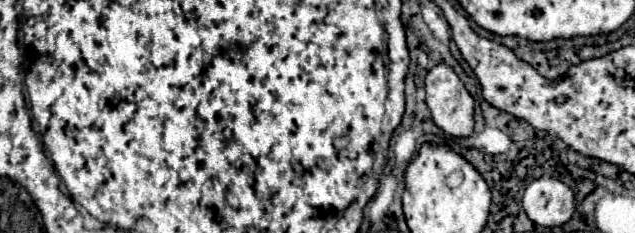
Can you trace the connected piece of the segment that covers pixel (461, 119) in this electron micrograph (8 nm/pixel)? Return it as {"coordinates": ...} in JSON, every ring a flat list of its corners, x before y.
{"coordinates":[[447,64,433,66,425,76,425,100,433,116,433,122,453,138,467,138,475,126,475,100,469,90,463,86,459,76]]}

